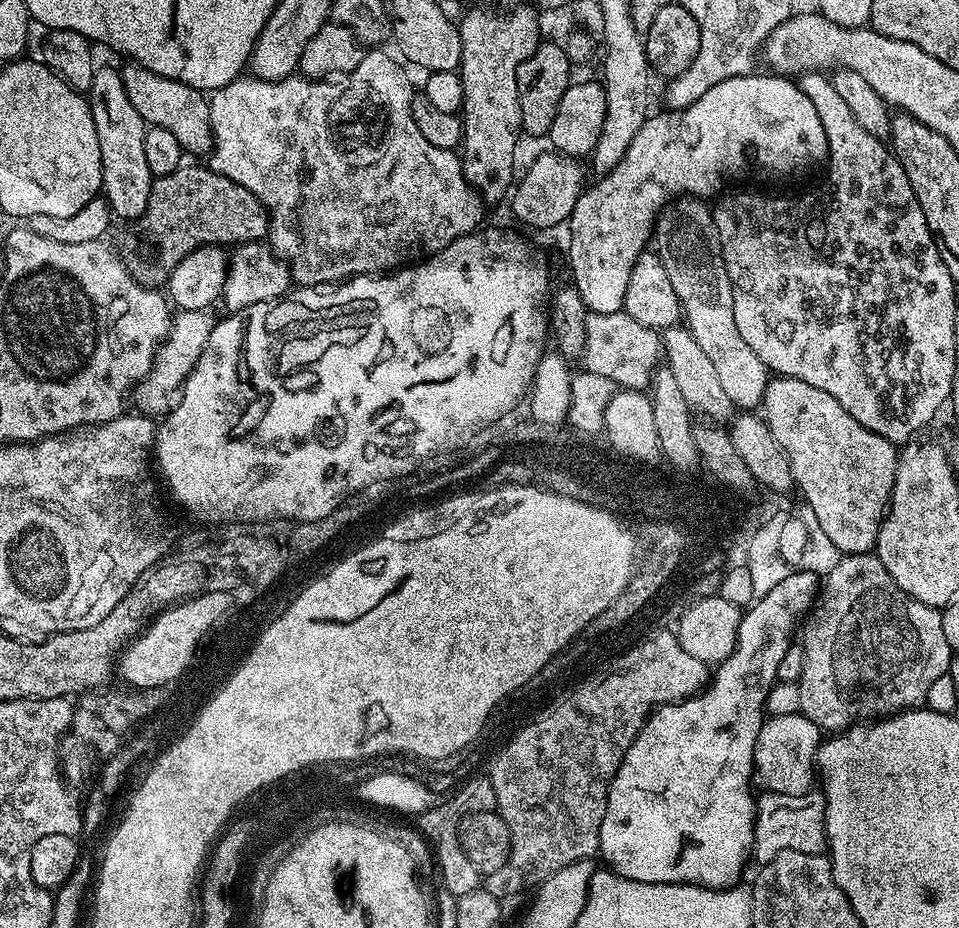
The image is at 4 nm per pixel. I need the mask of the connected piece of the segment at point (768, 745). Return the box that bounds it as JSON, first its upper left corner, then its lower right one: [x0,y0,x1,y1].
[754,711,822,794]

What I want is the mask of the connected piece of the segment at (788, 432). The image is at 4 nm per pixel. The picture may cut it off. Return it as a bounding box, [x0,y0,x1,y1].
[762,375,897,554]

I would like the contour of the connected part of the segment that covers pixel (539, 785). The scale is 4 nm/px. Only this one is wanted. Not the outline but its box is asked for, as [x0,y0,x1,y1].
[468,582,709,898]

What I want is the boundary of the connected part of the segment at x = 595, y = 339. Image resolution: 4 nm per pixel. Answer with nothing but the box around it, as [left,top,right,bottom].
[582,311,662,390]

